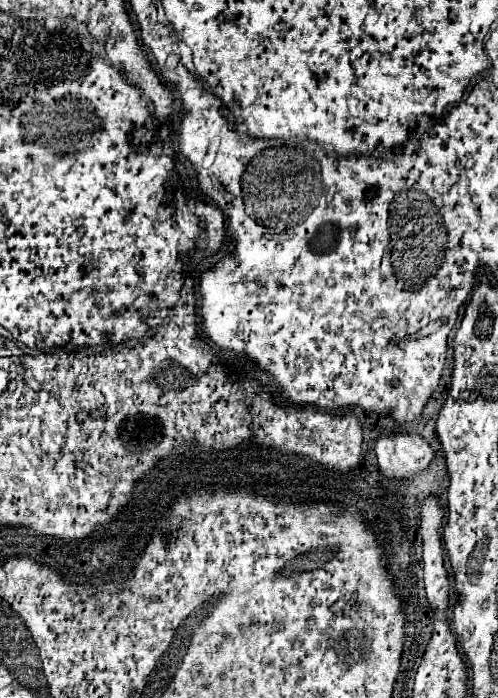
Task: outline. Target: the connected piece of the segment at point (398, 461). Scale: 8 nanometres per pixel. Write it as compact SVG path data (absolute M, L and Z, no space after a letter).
M414 432L380 434L374 450L378 466L388 478L410 478L422 472L434 456L430 444Z

